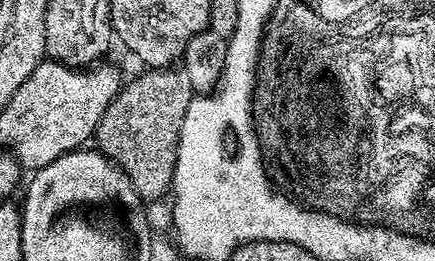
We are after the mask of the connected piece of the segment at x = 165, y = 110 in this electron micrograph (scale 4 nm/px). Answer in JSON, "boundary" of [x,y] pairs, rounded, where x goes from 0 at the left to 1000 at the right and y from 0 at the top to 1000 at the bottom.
{"boundary":[[[416,257],[326,268],[308,310],[283,318],[271,372],[239,421],[221,510],[223,579],[269,625],[329,770],[363,766],[393,732],[409,602],[409,533],[448,349]]]}

